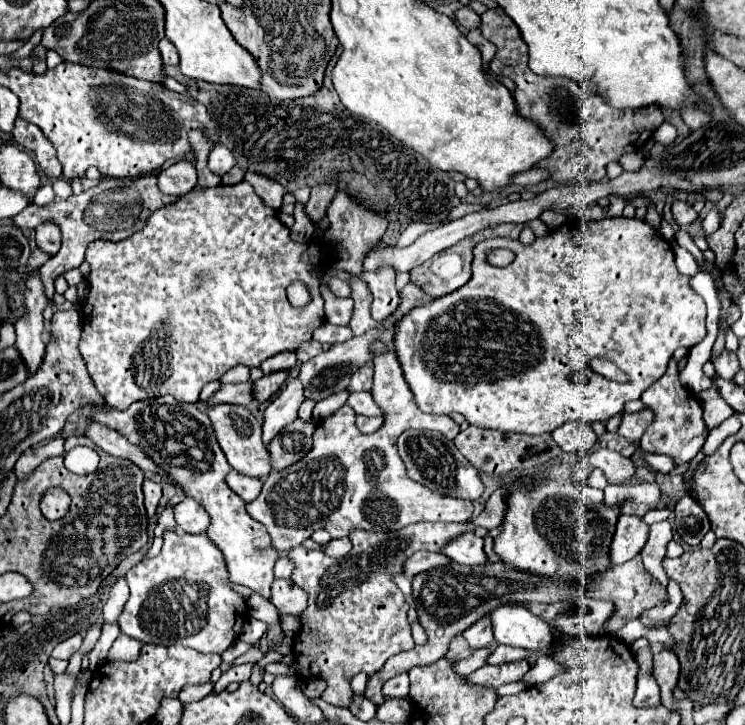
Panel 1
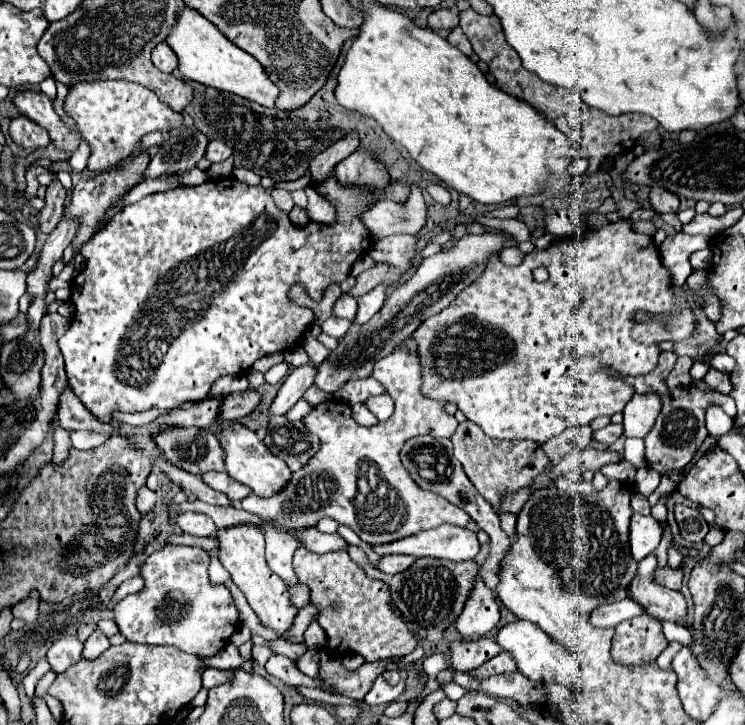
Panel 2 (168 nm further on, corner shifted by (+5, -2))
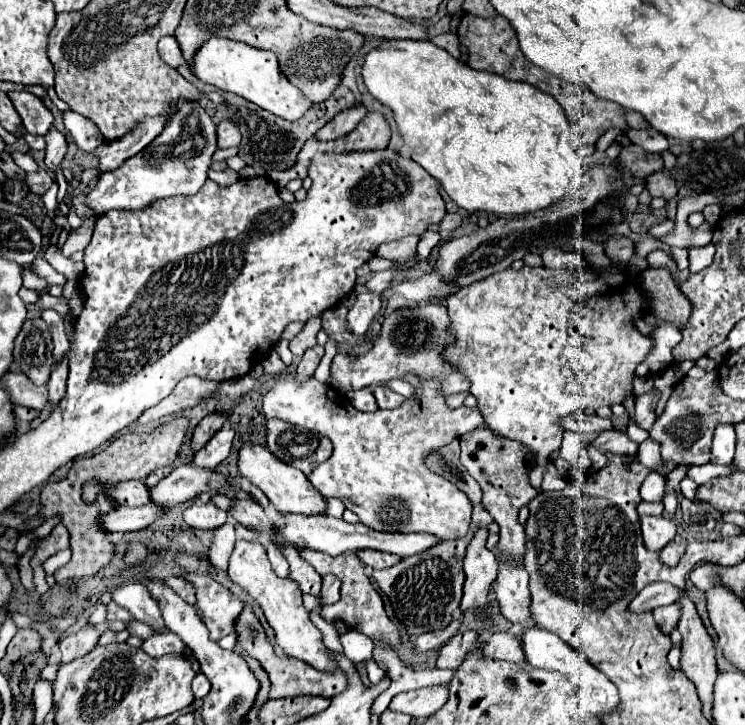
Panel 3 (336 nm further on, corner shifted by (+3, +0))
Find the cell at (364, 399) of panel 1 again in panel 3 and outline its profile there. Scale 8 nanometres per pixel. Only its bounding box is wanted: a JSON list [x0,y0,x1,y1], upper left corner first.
[373,386,405,410]

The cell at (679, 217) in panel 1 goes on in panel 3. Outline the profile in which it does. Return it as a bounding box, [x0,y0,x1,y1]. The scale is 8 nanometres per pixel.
[647,172,677,202]

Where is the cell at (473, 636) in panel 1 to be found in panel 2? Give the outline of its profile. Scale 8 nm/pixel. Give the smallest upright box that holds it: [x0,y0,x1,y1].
[455,574,501,640]

